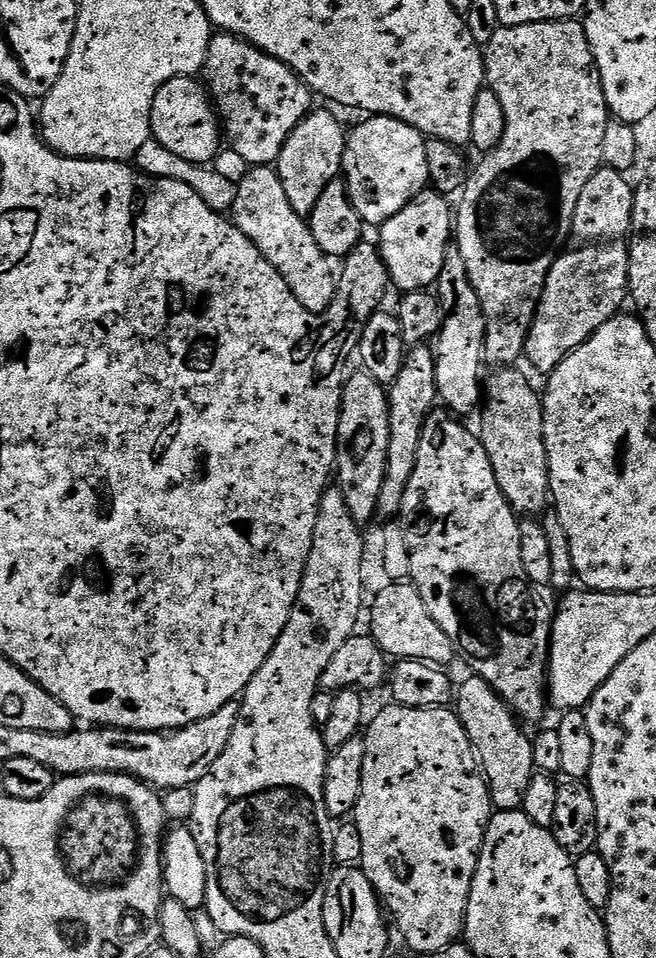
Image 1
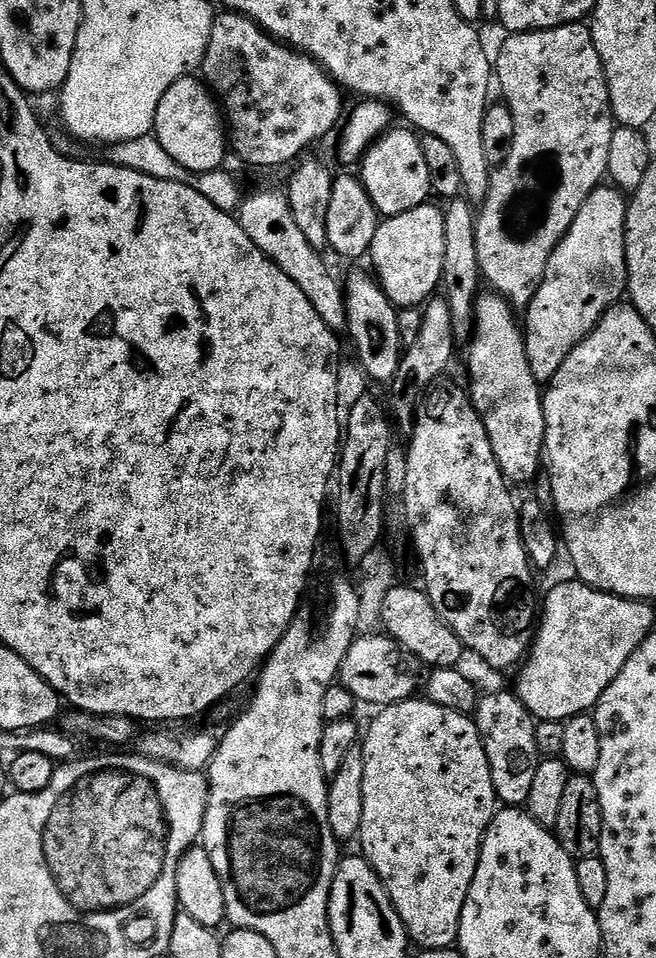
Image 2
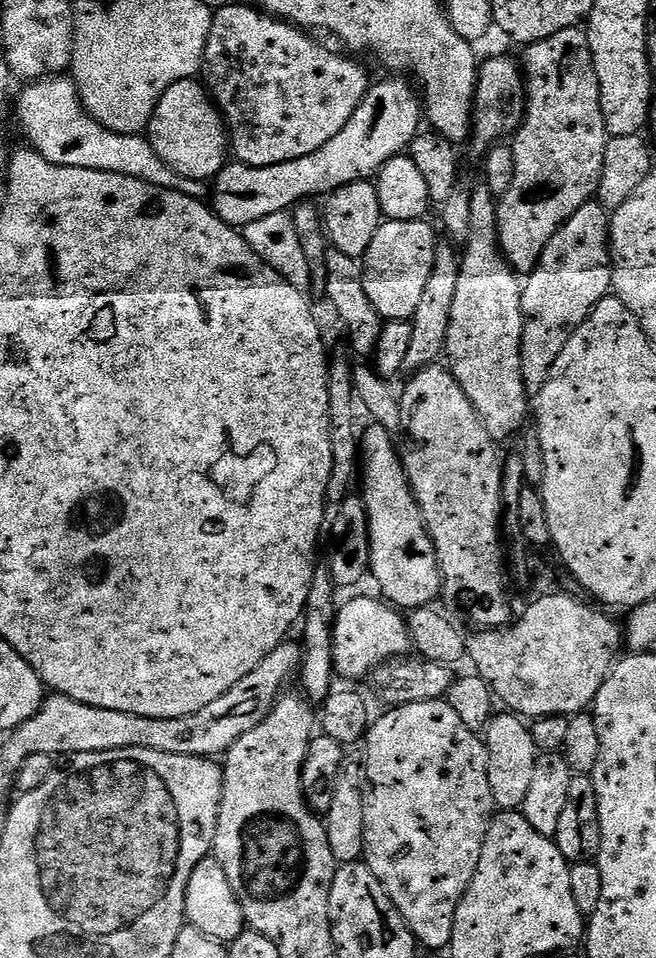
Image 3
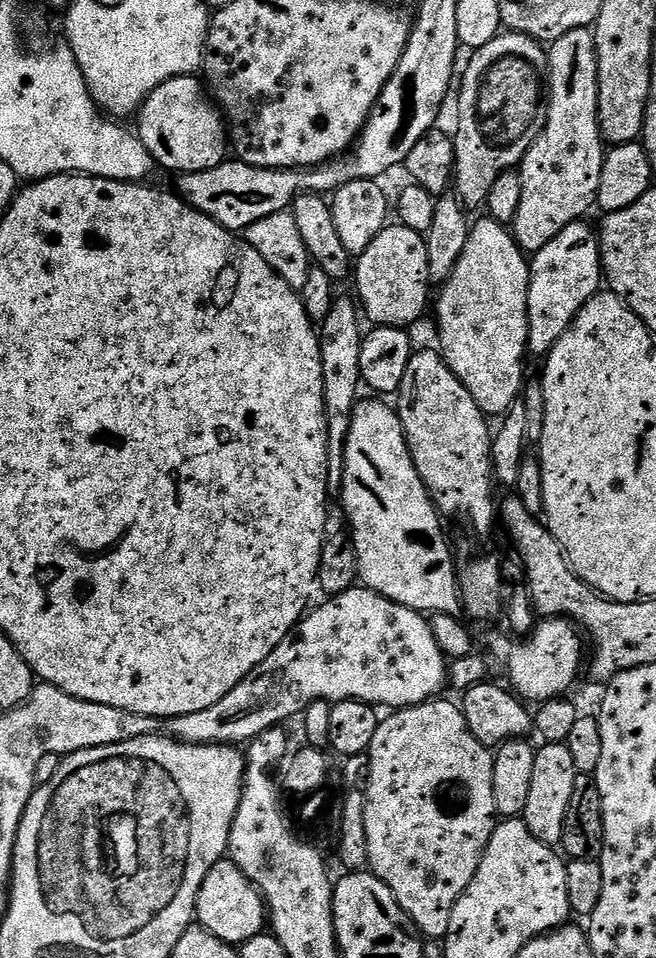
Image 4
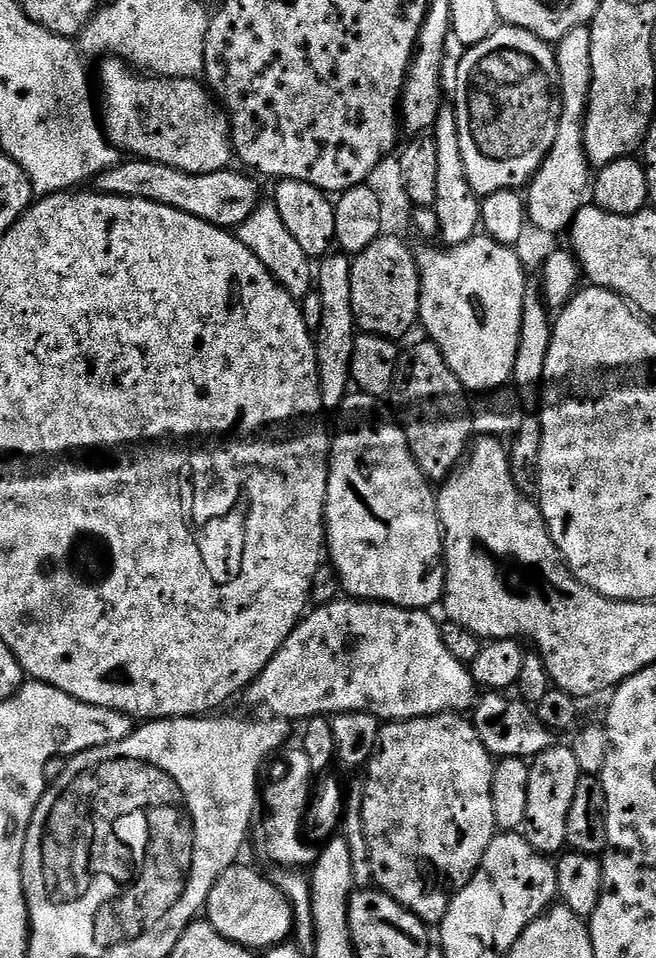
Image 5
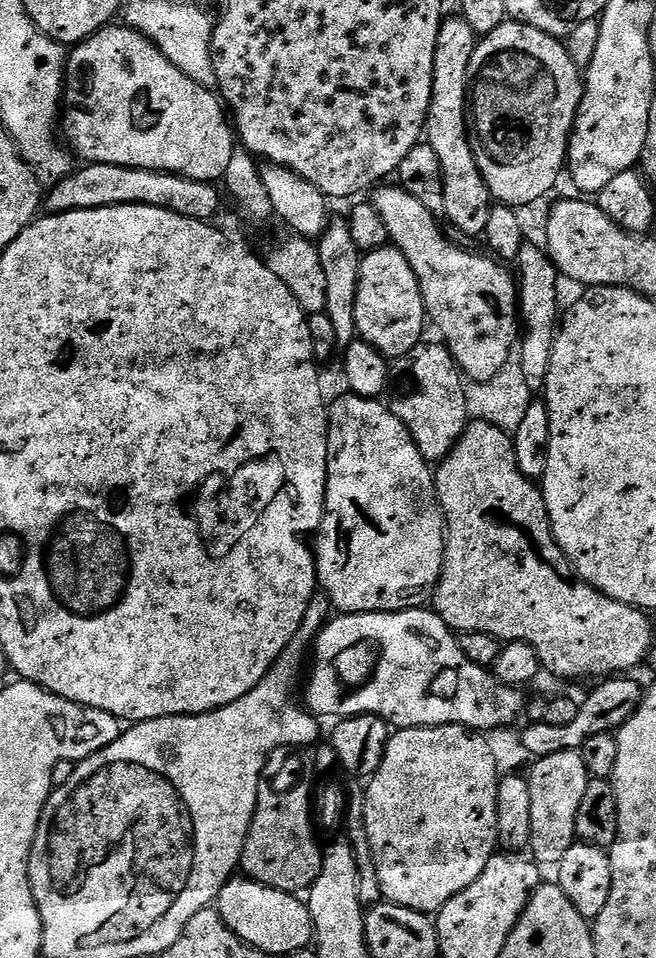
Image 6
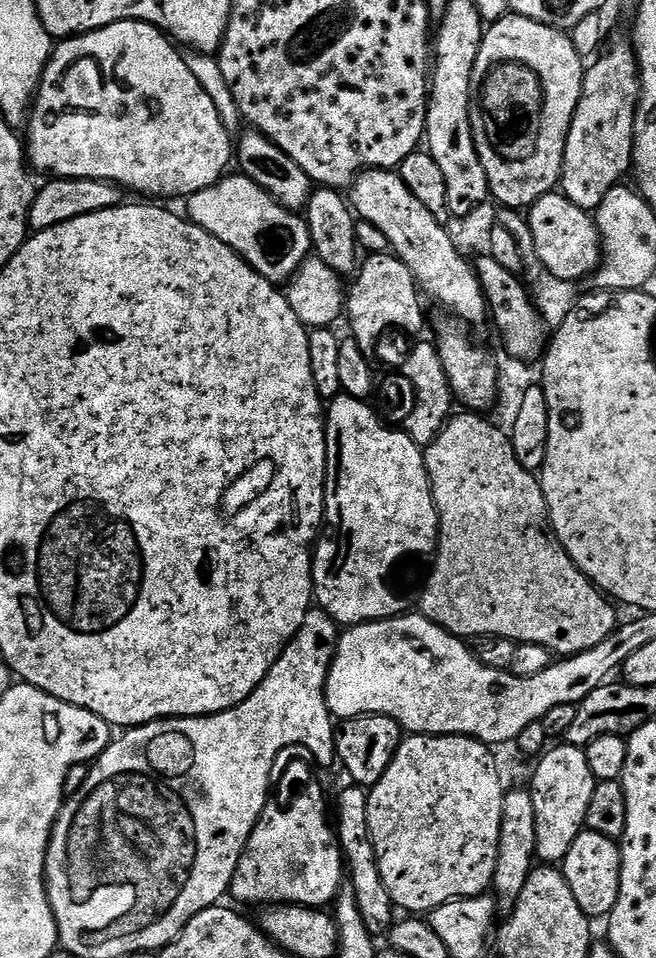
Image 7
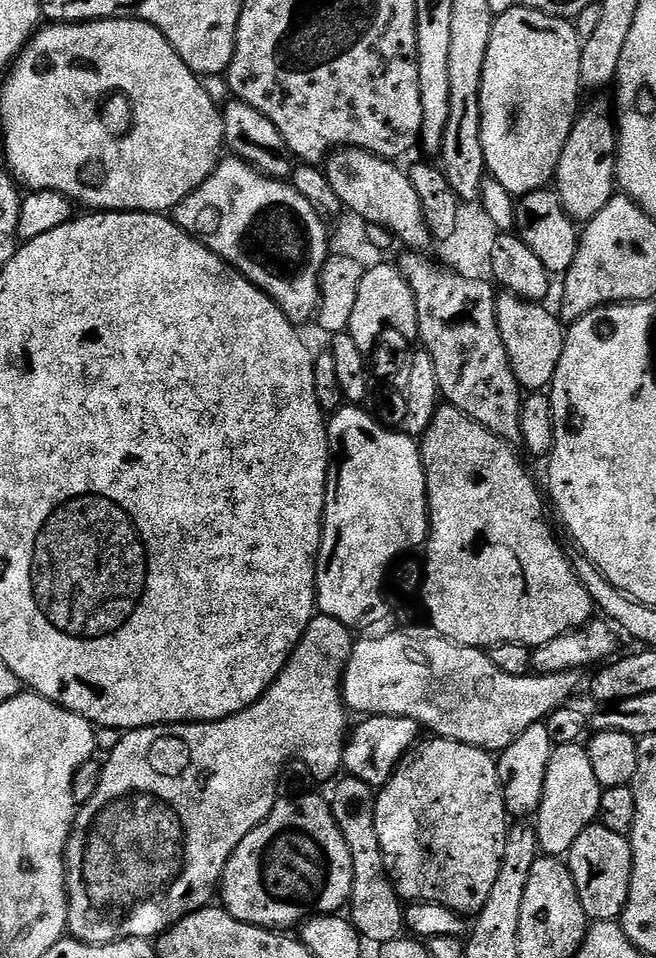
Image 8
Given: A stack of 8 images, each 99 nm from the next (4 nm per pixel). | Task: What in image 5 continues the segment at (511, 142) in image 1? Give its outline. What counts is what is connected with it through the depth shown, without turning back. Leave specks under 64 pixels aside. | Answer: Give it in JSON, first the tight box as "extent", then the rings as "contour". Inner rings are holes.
{"extent":[526,26,594,232],"contour":[[[588,26],[570,30],[554,48],[560,75],[558,138],[554,138],[554,146],[550,146],[550,154],[546,154],[542,166],[526,188],[528,223],[540,232],[560,232],[563,228],[565,231],[578,214],[578,210],[585,207],[586,197],[594,180],[594,172],[584,149],[584,115],[588,109],[592,85],[591,33],[591,27]]]}

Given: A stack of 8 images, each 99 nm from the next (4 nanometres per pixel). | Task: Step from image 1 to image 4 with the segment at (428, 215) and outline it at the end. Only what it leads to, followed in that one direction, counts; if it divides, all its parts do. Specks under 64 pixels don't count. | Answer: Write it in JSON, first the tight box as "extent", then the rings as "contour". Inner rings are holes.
{"extent":[354,222,429,329],"contour":[[[392,222],[382,229],[355,261],[354,280],[355,276],[359,307],[367,319],[368,316],[372,319],[373,325],[407,329],[427,308],[429,311],[426,242],[421,233],[404,224]]]}

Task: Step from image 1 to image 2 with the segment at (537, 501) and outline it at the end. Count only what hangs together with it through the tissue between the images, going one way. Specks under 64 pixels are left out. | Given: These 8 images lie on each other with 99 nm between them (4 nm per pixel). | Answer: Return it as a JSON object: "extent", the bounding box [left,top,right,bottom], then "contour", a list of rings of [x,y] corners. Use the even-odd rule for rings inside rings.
{"extent":[468,294,544,485],"contour":[[[495,294],[481,295],[476,301],[476,319],[468,348],[468,376],[472,379],[470,395],[476,405],[476,412],[488,431],[490,446],[494,450],[494,458],[502,470],[509,485],[531,485],[542,472],[544,454],[544,397],[542,386],[534,378],[530,370],[530,362],[526,358],[524,334],[518,323],[517,313],[503,296]]]}

